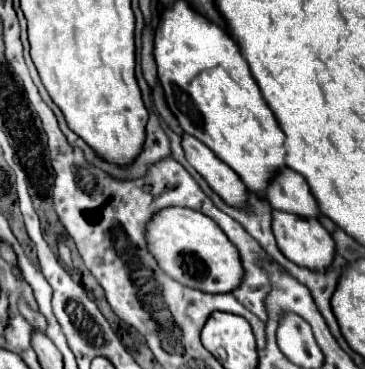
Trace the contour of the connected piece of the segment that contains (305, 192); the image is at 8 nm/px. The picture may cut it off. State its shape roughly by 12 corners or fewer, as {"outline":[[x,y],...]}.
{"outline":[[290,168],[270,182],[274,210],[320,216],[308,182]]}

